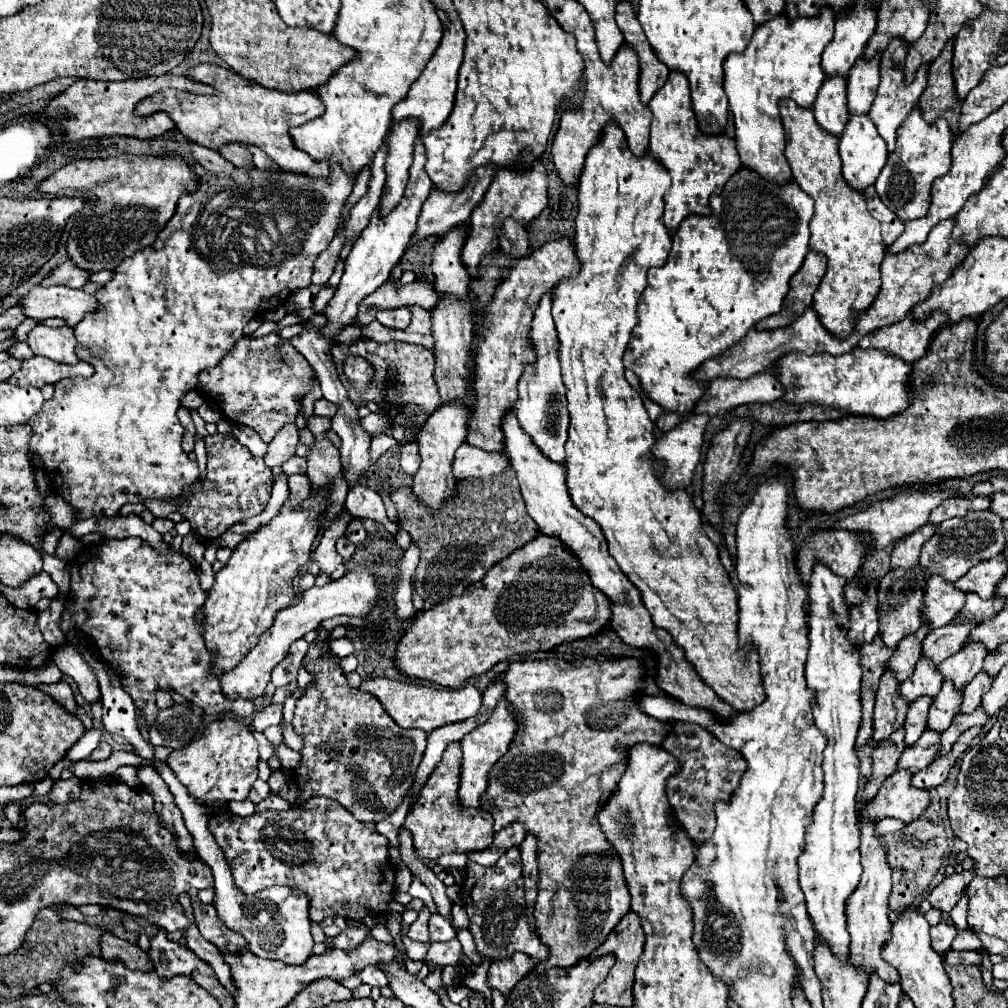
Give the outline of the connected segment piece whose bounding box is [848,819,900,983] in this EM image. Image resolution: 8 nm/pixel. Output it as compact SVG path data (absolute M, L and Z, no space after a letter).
M860 819L862 823L862 879L852 893L852 899L848 899L848 931L852 937L850 943L850 961L866 971L866 975L876 973L886 983L900 983L900 975L894 971L892 965L884 963L882 959L882 947L892 939L892 923L888 919L888 897L892 889L890 881L890 867L886 863L886 849L880 843L880 839L874 833L874 823L868 823Z

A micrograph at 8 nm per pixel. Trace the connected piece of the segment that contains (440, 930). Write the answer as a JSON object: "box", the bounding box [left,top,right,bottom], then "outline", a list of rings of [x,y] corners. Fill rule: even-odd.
{"box":[428,913,456,941],"outline":[[[438,913],[430,917],[428,927],[430,927],[430,941],[449,941],[456,937],[456,930],[452,927],[452,923]]]}

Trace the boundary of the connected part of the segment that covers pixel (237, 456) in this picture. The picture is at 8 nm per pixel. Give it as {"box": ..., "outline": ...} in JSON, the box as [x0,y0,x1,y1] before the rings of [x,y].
{"box":[180,433,274,541],"outline":[[[220,433],[208,435],[206,451],[208,451],[208,465],[206,465],[208,473],[202,483],[202,491],[192,493],[190,497],[184,491],[182,497],[186,497],[188,503],[180,509],[180,513],[190,521],[192,531],[198,537],[202,537],[204,541],[212,541],[234,523],[264,511],[272,493],[274,475],[272,469],[264,465],[262,457],[252,455],[250,449],[244,447],[232,435],[220,435]]]}

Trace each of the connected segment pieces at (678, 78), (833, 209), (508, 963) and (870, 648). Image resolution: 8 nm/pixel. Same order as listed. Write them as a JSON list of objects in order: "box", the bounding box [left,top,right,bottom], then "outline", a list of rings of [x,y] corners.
[{"box":[648,71,742,229],"outline":[[[670,71],[664,87],[656,91],[648,107],[654,115],[650,151],[664,167],[668,167],[672,175],[672,187],[664,197],[664,223],[668,229],[676,229],[676,225],[680,225],[680,221],[688,215],[708,215],[710,195],[720,193],[724,183],[736,173],[742,163],[736,151],[736,141],[732,137],[726,133],[708,135],[700,131],[696,113],[692,111],[690,85],[684,73]]]},{"box":[778,99,884,335],"outline":[[[782,99],[778,105],[786,129],[786,159],[792,169],[792,179],[814,199],[810,249],[828,257],[828,269],[812,305],[830,333],[848,335],[848,329],[852,329],[852,311],[864,311],[880,289],[880,263],[884,259],[880,221],[868,213],[864,195],[848,187],[842,175],[838,137],[820,129],[812,109],[804,109],[792,99]]]},{"box":[488,953,536,995],"outline":[[[512,953],[510,957],[498,959],[490,963],[488,969],[488,985],[498,989],[502,995],[508,995],[510,989],[532,969],[536,967],[536,961],[526,953]]]},{"box":[856,637,894,749],"outline":[[[876,637],[872,643],[866,643],[864,647],[858,649],[860,659],[862,659],[862,687],[860,687],[860,701],[862,701],[862,721],[856,737],[856,747],[860,749],[870,741],[872,735],[872,709],[874,709],[874,693],[878,687],[878,679],[884,673],[884,667],[888,663],[888,655],[894,649],[884,647],[880,643],[880,637]]]}]

